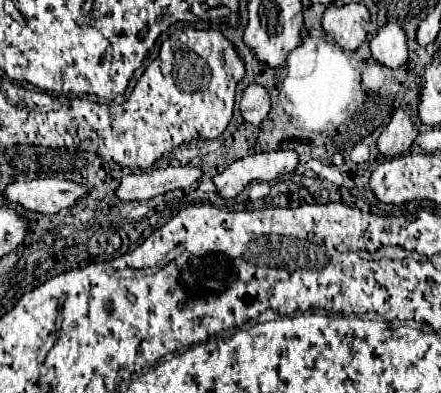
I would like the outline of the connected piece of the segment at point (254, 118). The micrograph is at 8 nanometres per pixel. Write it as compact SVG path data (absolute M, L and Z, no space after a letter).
M260 84L246 86L240 100L240 112L246 122L258 126L270 112L270 96L266 88Z

